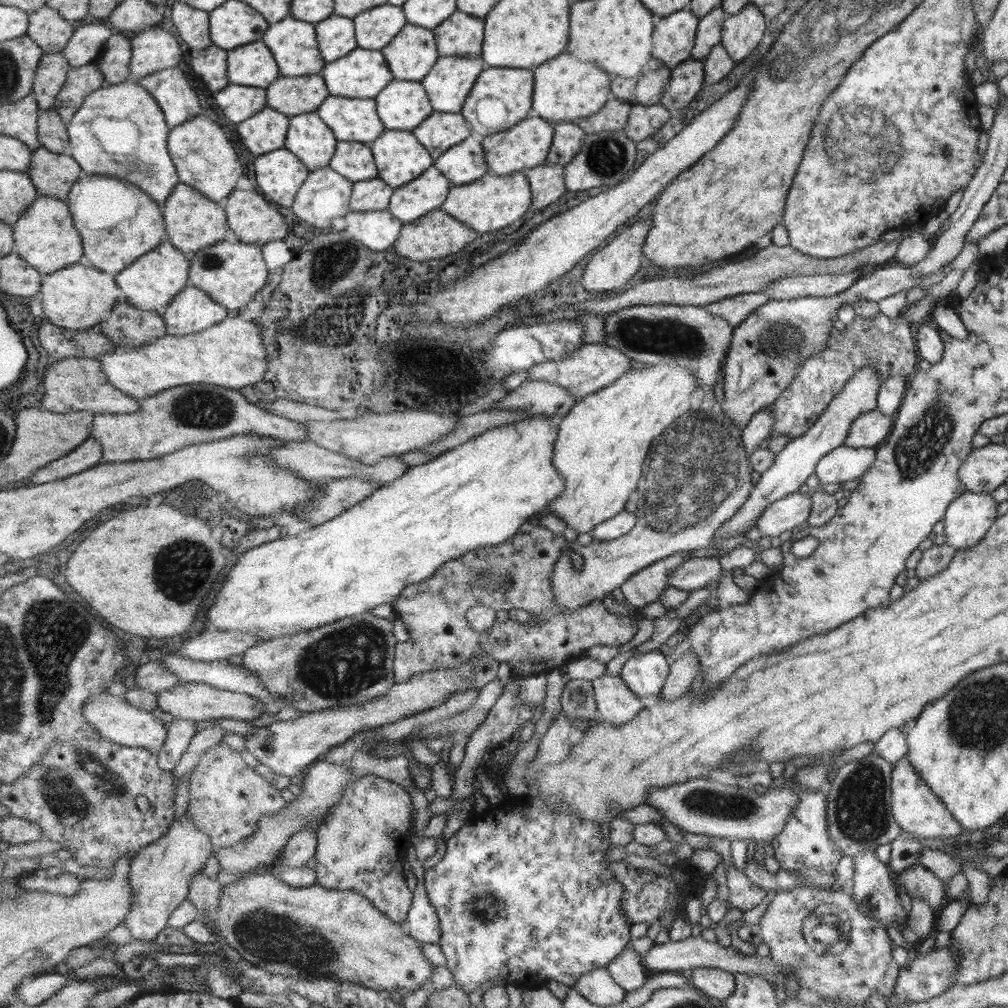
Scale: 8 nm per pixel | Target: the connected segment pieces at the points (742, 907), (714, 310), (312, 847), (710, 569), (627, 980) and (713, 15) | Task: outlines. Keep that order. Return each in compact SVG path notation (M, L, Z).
M734 866L726 867L729 892L728 903L742 912L755 909L769 893L766 889L750 881L746 873Z
M763 292L742 293L720 299L704 307L710 314L727 319L732 328L738 326L742 320L754 312L759 306L766 304L770 298Z
M304 829L296 833L286 845L286 853L280 864L300 868L306 866L310 860L316 858L319 848L319 836L314 830Z
M692 558L684 566L672 571L670 584L692 593L710 584L711 580L719 578L721 572L718 558Z
M630 945L608 967L612 977L628 992L643 988L648 982L643 956Z
M721 4L699 20L695 46L692 48L692 57L706 58L712 47L720 44L722 25L727 16Z

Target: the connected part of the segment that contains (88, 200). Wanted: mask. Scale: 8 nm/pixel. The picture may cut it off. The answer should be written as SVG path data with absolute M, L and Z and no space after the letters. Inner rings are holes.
M84 172L71 190L68 204L83 234L85 256L100 270L119 274L168 240L164 207L132 181Z

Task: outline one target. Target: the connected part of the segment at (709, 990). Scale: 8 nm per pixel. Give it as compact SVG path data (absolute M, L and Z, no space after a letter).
M698 967L689 971L692 987L704 996L728 998L735 988L734 977L731 973L715 967Z

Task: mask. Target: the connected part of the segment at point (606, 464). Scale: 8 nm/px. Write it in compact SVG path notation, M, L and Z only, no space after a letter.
M682 363L655 364L644 369L632 369L606 389L579 399L561 423L556 446L556 467L568 478L567 492L550 506L569 528L578 532L594 532L602 523L626 510L634 492L644 479L644 466L655 441L692 410L692 394L700 388L696 375Z

